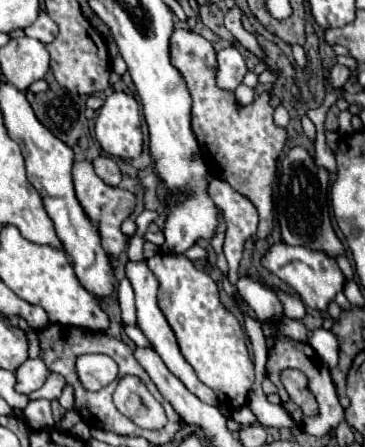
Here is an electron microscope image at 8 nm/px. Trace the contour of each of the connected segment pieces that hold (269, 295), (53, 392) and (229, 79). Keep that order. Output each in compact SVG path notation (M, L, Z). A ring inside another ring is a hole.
M242 275L236 281L238 293L240 297L256 311L258 319L264 321L278 321L282 317L282 303L278 301L276 293L272 289L268 289L266 285L262 285L260 281Z
M50 373L48 379L46 379L46 383L44 383L44 387L38 389L36 393L30 393L28 397L30 399L58 399L64 385L66 385L64 377L60 377L58 373Z
M236 47L220 49L220 53L218 53L218 69L216 69L218 87L234 91L242 83L246 73L248 73L248 67L246 67L244 57L238 53Z

